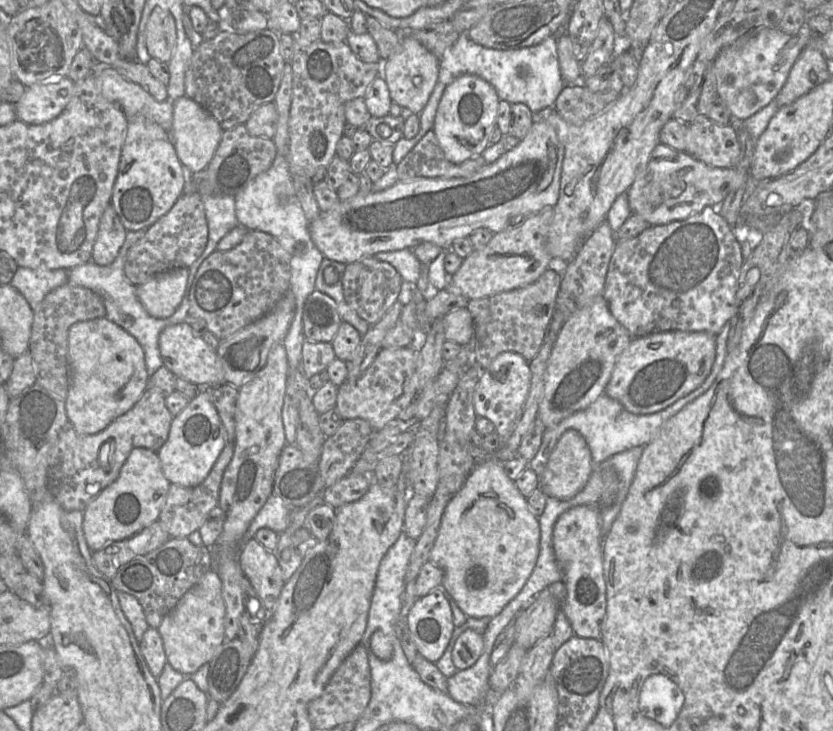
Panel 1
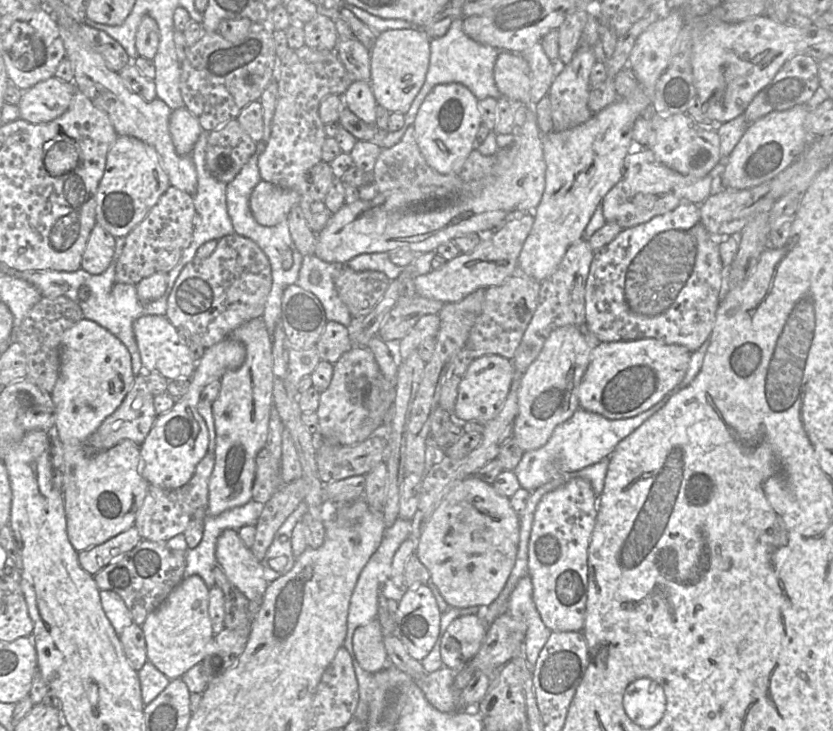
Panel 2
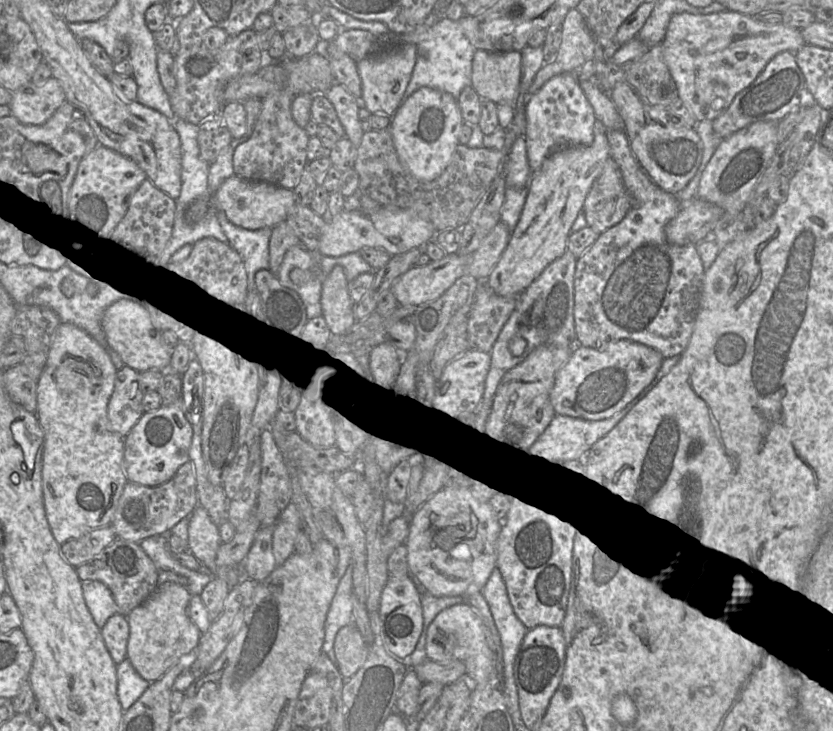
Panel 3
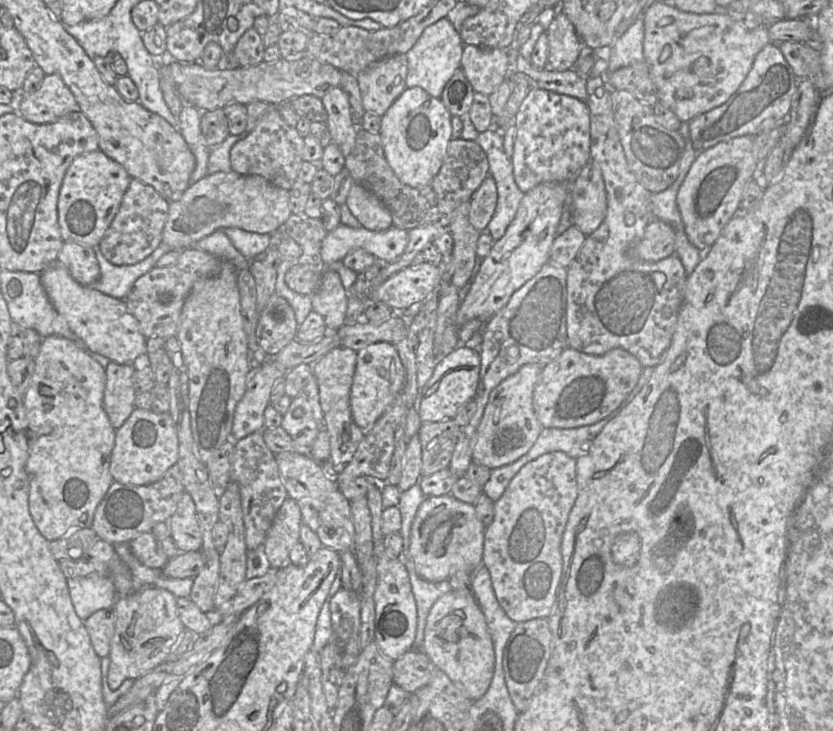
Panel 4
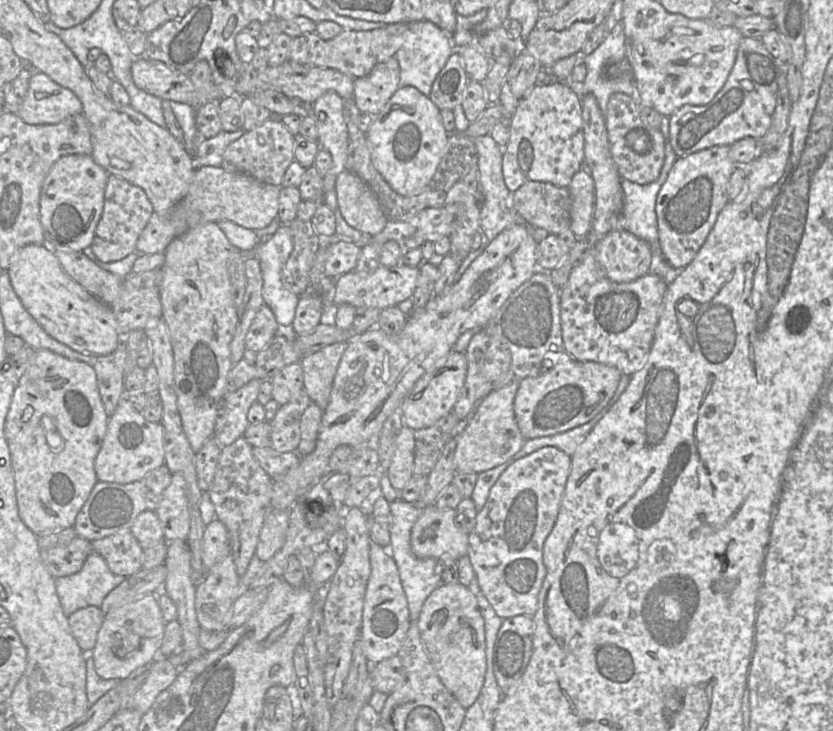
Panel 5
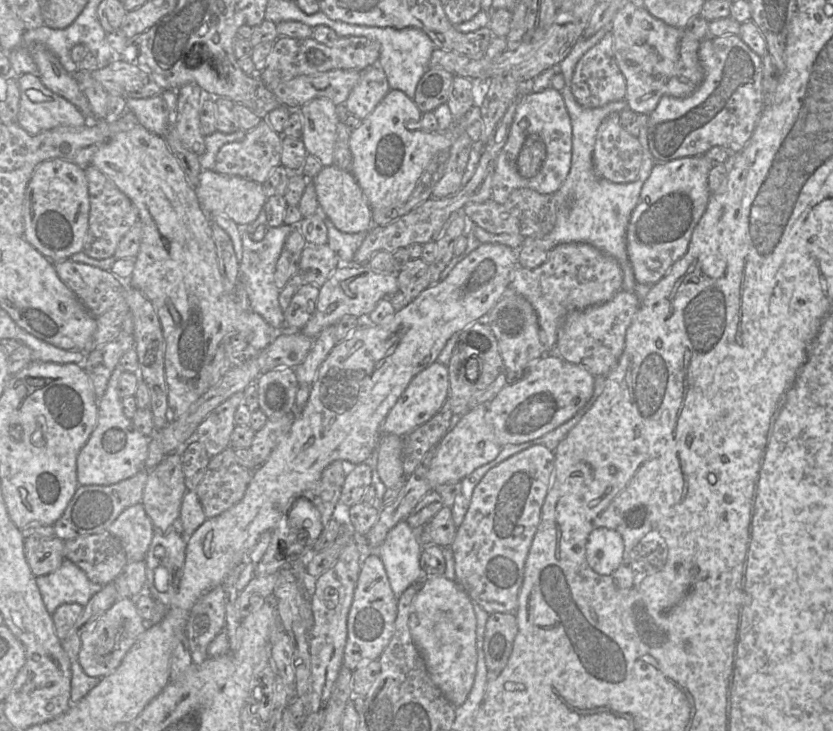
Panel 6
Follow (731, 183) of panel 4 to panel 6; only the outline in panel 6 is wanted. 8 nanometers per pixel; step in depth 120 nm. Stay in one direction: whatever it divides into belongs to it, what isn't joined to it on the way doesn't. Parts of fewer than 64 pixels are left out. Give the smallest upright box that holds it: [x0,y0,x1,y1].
[626,154,713,284]

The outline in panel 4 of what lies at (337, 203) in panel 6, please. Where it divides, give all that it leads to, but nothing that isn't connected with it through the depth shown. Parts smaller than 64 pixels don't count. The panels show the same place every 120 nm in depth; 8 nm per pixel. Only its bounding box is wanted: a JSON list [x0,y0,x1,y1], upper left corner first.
[345,183,392,231]

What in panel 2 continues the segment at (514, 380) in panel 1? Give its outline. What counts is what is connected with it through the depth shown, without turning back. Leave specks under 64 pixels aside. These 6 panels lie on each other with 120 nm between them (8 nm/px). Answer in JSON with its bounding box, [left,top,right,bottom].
[453,354,515,424]

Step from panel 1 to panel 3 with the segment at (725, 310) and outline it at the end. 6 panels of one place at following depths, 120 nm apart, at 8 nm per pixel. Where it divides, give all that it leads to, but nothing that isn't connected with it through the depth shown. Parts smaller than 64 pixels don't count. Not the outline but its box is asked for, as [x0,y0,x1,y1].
[574,129,706,358]

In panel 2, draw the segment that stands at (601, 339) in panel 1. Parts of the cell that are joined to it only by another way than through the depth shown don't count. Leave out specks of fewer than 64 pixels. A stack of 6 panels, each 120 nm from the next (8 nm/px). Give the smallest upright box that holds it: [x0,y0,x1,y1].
[511,325,600,452]

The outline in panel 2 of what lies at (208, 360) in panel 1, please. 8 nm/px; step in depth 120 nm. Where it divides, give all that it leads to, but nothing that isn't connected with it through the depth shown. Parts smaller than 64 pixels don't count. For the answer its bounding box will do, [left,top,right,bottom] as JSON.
[133,315,197,380]

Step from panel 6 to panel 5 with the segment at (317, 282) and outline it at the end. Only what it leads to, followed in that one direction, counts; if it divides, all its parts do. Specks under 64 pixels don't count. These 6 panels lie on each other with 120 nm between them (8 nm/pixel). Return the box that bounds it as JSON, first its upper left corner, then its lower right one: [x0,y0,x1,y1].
[324,241,361,278]

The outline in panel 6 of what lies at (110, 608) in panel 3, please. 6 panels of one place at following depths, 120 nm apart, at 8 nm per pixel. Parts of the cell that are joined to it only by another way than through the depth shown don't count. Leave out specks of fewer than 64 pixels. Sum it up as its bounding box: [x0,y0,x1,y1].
[36,559,105,614]

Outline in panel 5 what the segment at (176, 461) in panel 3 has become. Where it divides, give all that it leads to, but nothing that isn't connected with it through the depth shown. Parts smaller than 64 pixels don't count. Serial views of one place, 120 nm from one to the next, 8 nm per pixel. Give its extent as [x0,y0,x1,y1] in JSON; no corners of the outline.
[94,396,164,484]

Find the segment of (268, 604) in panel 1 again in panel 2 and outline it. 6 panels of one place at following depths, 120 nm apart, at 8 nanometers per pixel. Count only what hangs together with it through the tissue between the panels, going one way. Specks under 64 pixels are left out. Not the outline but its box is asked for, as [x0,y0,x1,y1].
[216,529,269,601]

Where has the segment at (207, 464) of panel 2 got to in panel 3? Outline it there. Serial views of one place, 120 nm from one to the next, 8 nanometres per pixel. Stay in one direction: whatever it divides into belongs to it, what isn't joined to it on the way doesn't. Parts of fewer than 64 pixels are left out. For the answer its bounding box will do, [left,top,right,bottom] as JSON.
[110,461,198,543]

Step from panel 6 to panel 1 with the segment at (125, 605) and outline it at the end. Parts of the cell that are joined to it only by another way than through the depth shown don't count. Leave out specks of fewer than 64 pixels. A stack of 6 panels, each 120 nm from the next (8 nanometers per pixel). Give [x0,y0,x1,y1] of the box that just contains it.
[157,570,226,675]

